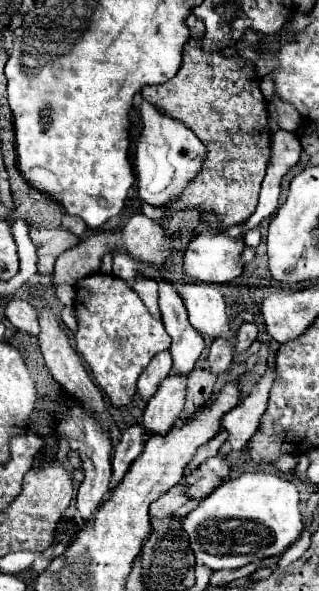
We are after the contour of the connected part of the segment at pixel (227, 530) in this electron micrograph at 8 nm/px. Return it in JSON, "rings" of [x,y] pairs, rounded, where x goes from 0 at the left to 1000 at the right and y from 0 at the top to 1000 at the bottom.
{"rings":[[[762,800],[743,810],[693,817],[630,854],[599,865],[574,895],[592,905],[592,922],[618,953],[668,966],[743,963],[837,942],[881,939],[918,922],[944,898],[944,841],[931,824],[850,800]]]}

